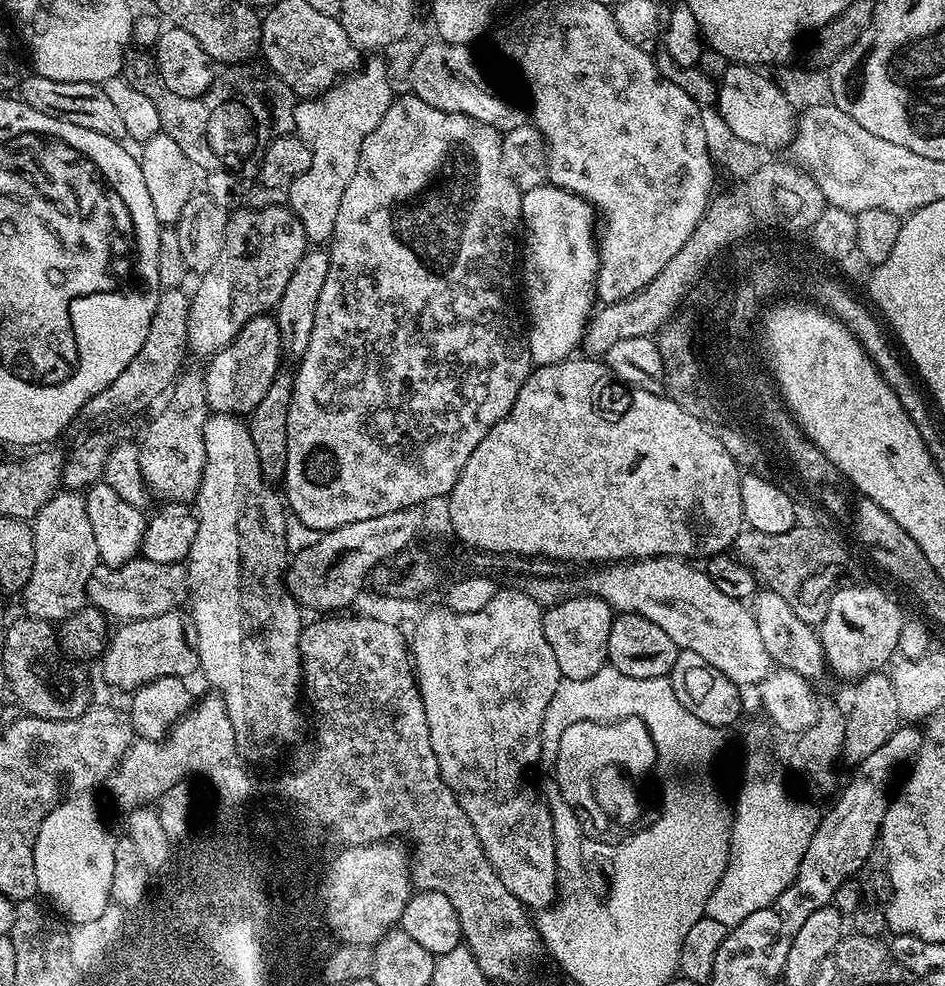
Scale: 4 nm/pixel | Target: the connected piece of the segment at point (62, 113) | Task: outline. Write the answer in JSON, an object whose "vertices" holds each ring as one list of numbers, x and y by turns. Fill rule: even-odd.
{"vertices":[[28,74,24,81,19,81,19,99,26,102,26,106,34,106,41,114,50,114,50,118,62,118,62,122,71,122,73,126,83,126,85,130,95,130,97,134,106,134,106,138,114,138,123,141,126,137,126,126,122,123,122,117,118,110,106,98,106,90,99,83,90,81,55,81,52,78,44,78,35,74]]}

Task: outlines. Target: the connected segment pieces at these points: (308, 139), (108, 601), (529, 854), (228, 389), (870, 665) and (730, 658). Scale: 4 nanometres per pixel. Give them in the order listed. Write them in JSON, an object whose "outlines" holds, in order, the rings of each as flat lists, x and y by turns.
{"outlines":[[[367,60,359,70,337,80,332,87,311,98,301,99,294,110,295,135,306,142,312,157,306,171,294,178,287,207,302,222,308,243,312,246,324,246,331,241,338,222,338,206,342,206,342,194,346,194,346,186,350,186,354,170,358,170,362,142,366,142,378,122,382,122,394,99,387,66,380,60]],[[143,558,127,560,125,564,120,564,116,568,98,563,86,582,84,595,91,607,99,608,113,621,152,618,163,612,179,609,179,604,189,599,188,569,183,563,163,564]],[[504,590,497,591,494,598,490,598,490,602,486,602,486,606,482,606,482,610,474,610,470,614,462,614,461,612,450,612,447,607,439,606,433,612,428,612,420,621,416,624,416,633,412,632,411,639,411,651,410,655,412,663,414,665,414,671,416,673,416,684,420,688,420,697,422,698,422,706,426,710,426,726,430,732,430,746,434,748,434,758,438,762,438,770,440,771,440,777,444,780,444,785,447,786,449,791,456,796,458,806,462,808,466,814,466,818,470,820,470,826,474,828,474,834,478,836,478,842,482,850,484,851,484,857,488,860,488,864,496,872,498,878,502,880,502,886,506,886,506,890,510,890,510,894,514,894,514,898,518,898,524,903,525,908,529,910,548,910,551,909,554,901,558,896,558,885,556,883,556,833,548,830,544,833,544,828,540,825,540,808,536,805,536,800,532,796,528,796,528,792,524,788,520,788,524,784,524,775,528,772,528,767,535,765,540,759,540,735,542,734,542,722,544,721,544,715,546,714,546,706,550,706,550,698,554,698,554,690,558,690,558,686,561,682,560,671,558,670,558,661,554,658,554,650,550,650,550,642,546,642,546,634,544,633,544,608,534,601,534,599,528,597,522,590,517,592,504,592]],[[265,314,246,322,246,326,242,326,242,330,230,344,207,361,204,389,209,409,213,413,251,414,258,402,262,402,266,390,270,390,270,382,281,367,280,356,282,357,282,345,275,319]],[[872,584,844,587,837,587,832,593,826,616,818,625,818,635,831,675,855,682,861,676,881,671,897,655,906,616,882,589]],[[643,557,636,561,612,562,586,575,582,580,581,591,585,595,598,597,617,613,638,613,649,618,650,622,662,627,670,638,674,638,677,648,706,658,714,670,726,674,726,678,730,678,737,686,759,685,773,671,774,663,758,633,751,609,743,601,722,593,703,569,698,570,690,564,693,563,679,557]]]}

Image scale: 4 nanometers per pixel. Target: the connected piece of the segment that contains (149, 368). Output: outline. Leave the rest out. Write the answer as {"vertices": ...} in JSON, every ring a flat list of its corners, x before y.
{"vertices":[[166,288,157,295,154,318,150,318,150,330,146,330,146,342,142,342,142,350,130,358,126,370,122,370,122,374,118,374,118,378,114,378,106,390,94,394,90,402,86,402,82,420,92,424,88,426,104,426,107,420,124,420,127,416,136,416,146,411,152,403,155,405,176,383,188,343,189,303,189,293,184,293,180,288]]}

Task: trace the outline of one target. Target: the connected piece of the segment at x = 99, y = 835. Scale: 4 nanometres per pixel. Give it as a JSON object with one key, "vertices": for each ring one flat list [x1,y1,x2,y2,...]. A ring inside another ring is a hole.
{"vertices":[[91,793,68,797,41,822,38,838,35,840,37,891,54,902,76,926,100,919,111,903,110,883,114,874,114,846,117,839,102,822,93,798]]}

